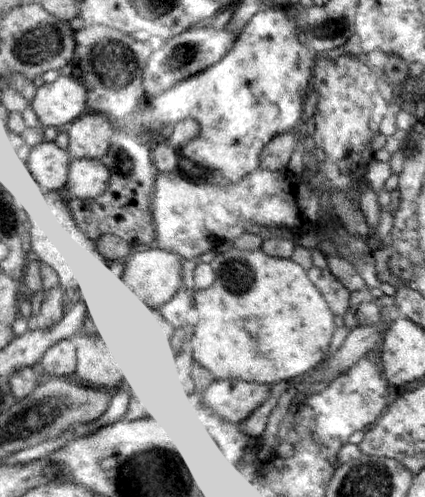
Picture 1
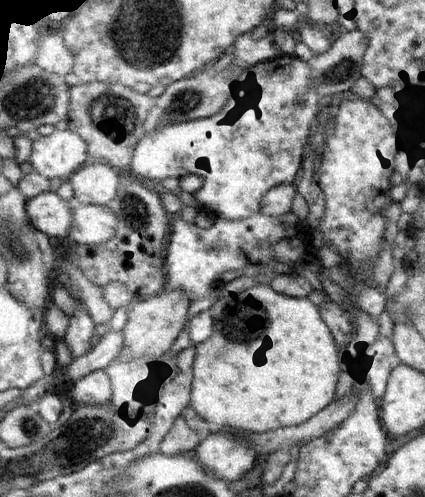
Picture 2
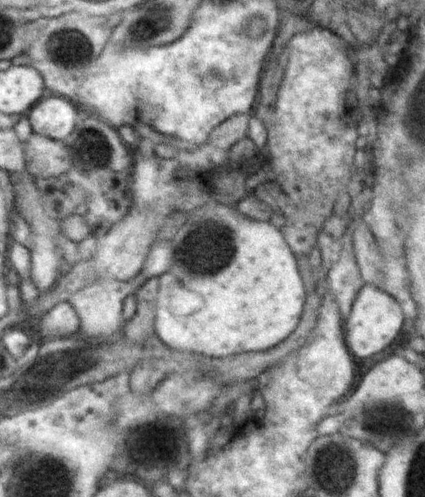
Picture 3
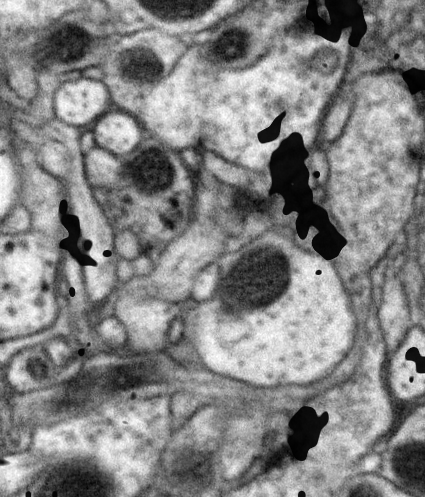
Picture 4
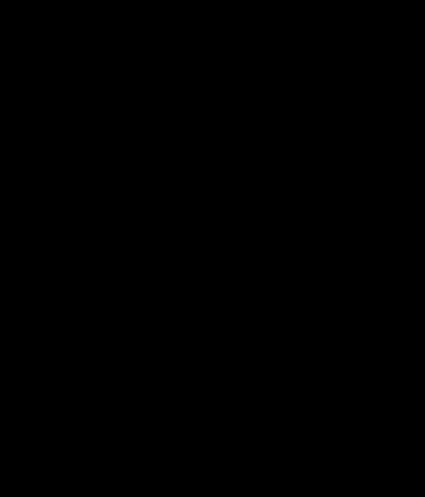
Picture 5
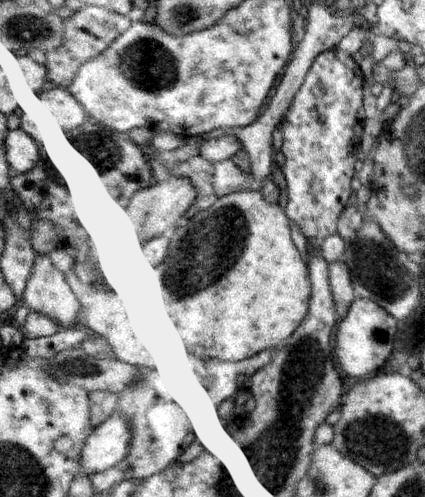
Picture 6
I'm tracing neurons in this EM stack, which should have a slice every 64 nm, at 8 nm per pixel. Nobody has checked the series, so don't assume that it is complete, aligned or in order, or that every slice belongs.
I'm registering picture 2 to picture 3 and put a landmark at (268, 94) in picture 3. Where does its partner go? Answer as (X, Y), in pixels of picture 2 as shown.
(312, 168)

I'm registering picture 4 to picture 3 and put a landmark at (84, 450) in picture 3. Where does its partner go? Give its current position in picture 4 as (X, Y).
(119, 467)

